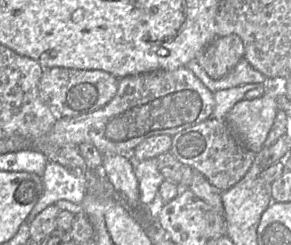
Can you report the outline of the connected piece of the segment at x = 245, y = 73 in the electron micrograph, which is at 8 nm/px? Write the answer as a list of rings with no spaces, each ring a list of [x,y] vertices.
[[[243,58],[222,79],[210,78],[196,60],[190,61],[186,67],[212,92],[230,89],[245,84],[264,84],[268,79],[259,71],[255,70],[249,62]]]

